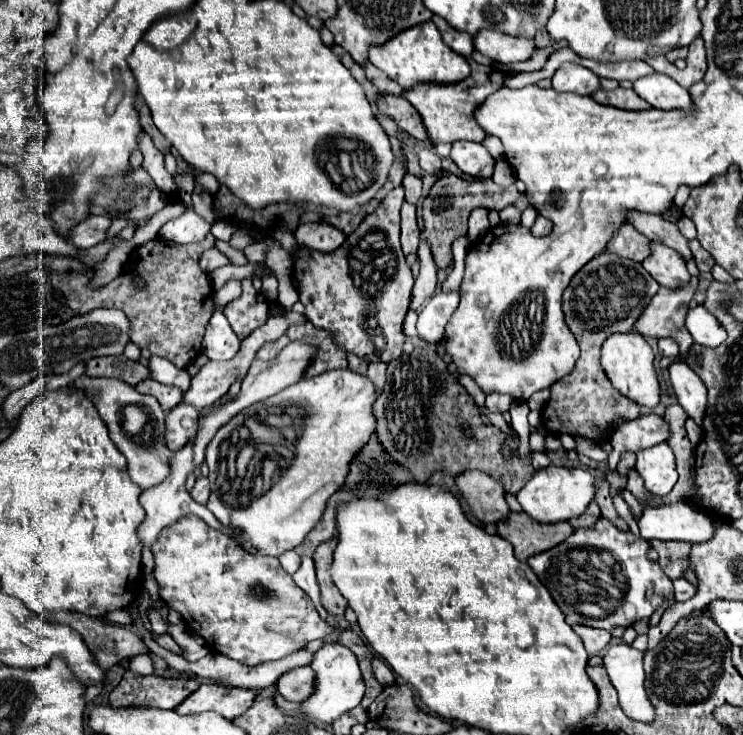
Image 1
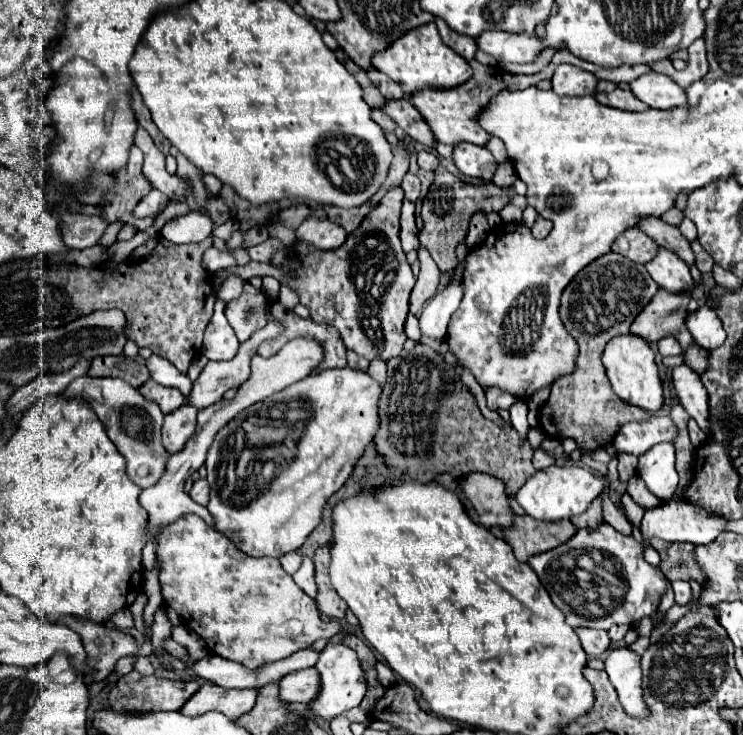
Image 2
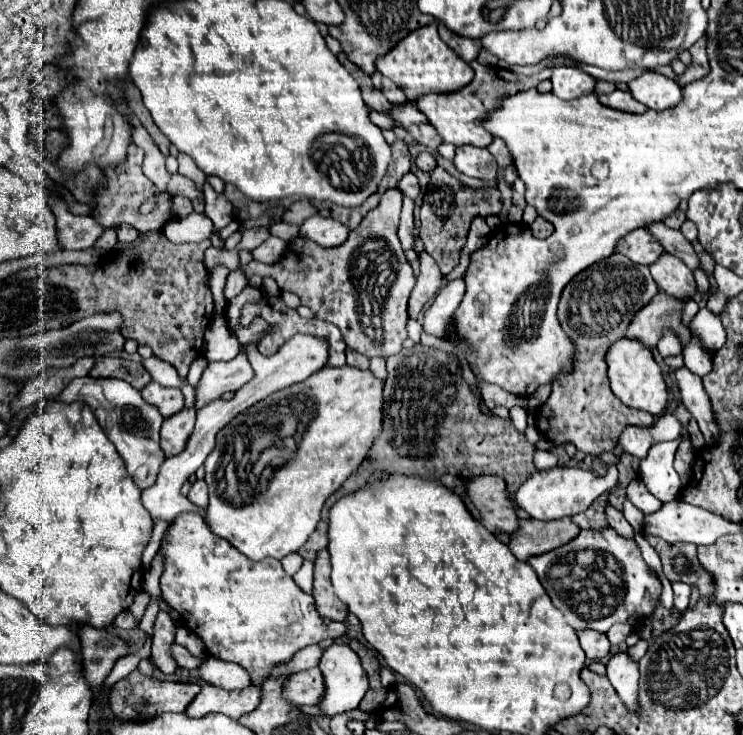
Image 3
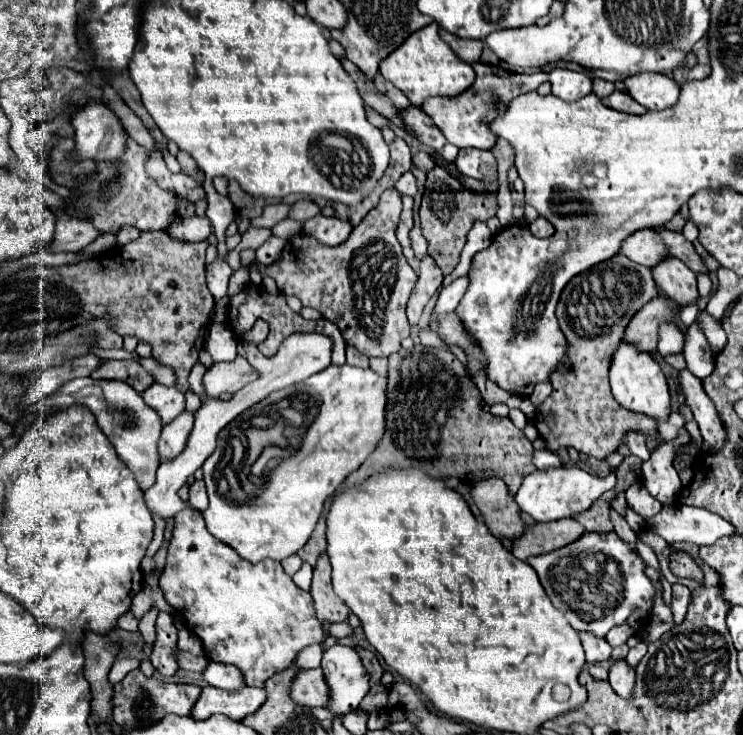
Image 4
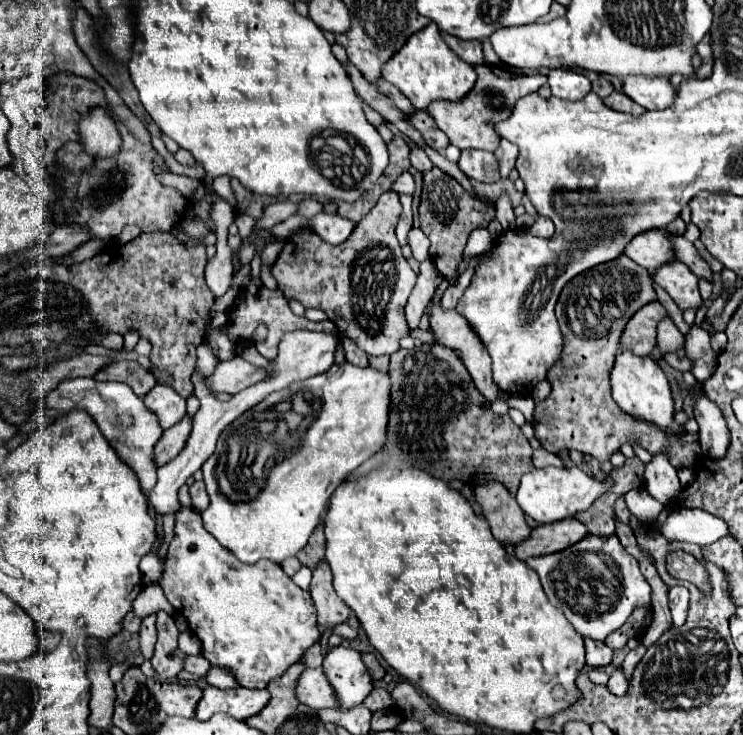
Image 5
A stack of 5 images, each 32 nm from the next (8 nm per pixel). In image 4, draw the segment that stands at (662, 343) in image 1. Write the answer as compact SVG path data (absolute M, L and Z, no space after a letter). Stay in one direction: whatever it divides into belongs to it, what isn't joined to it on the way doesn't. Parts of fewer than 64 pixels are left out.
M662 324L660 328L660 342L658 342L658 352L662 356L668 356L668 354L680 354L682 352L682 346L684 346L684 338L680 334L680 330L676 326L668 326L668 324Z

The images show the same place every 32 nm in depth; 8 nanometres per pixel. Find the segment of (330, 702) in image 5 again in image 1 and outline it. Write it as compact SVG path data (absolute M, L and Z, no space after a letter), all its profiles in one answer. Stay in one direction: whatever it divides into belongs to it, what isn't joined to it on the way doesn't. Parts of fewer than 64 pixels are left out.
M300 666L294 670L288 670L282 674L276 682L278 692L292 702L302 702L304 698L310 696L314 688L314 670L310 666Z

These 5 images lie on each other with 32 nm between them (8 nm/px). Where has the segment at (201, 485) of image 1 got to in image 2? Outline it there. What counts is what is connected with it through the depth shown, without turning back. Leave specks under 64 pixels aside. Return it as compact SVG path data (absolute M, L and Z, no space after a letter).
M204 478L196 480L194 486L192 486L192 490L190 490L190 498L192 498L194 502L206 506L206 504L208 504L208 494L210 494L210 490L208 490L208 482L206 482Z

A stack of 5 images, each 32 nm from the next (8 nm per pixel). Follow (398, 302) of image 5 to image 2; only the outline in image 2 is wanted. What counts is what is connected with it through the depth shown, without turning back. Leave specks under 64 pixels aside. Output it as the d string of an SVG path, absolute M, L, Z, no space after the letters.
M392 188L362 220L362 224L348 234L340 248L322 252L306 242L296 242L294 248L288 250L288 272L268 264L248 262L246 266L222 268L216 272L216 278L222 284L230 274L240 276L242 280L250 280L254 276L274 276L296 290L300 304L310 310L310 318L314 322L340 330L340 338L348 350L354 350L366 360L390 360L402 352L402 344L406 340L404 320L414 286L414 276L398 238L400 208L402 188Z

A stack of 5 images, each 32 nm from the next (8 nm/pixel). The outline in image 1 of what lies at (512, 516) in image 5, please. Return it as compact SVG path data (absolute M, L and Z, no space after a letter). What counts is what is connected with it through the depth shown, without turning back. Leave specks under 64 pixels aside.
M470 470L456 476L456 488L470 504L474 516L484 524L494 524L510 512L504 498L504 486L484 472Z

